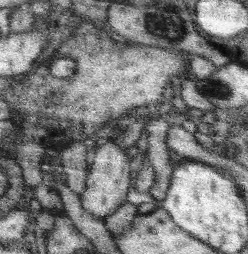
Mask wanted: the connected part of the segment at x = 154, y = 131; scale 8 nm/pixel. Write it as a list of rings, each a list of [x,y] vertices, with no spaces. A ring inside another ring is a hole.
[[[158,117],[149,119],[144,125],[148,134],[146,156],[147,160],[149,160],[149,166],[155,171],[156,176],[155,182],[148,192],[161,204],[167,195],[171,183],[170,178],[174,171],[173,166],[171,166],[169,152],[167,152],[167,146],[165,146],[165,132],[167,132],[167,126],[161,124]]]

